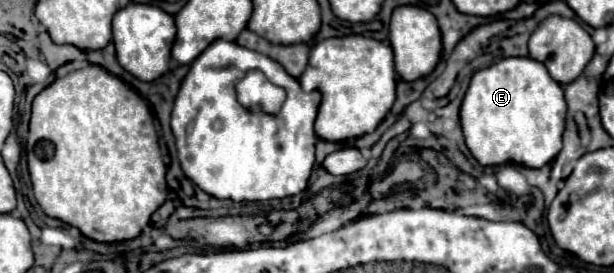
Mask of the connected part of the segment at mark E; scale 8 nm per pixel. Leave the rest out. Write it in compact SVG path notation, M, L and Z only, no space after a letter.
M506 57L472 75L470 87L462 101L460 121L462 121L466 145L470 153L478 159L478 163L500 165L514 161L514 163L522 163L524 167L538 169L550 163L562 149L562 133L566 121L564 91L554 79L550 79L544 63L538 63L536 59L530 57Z

